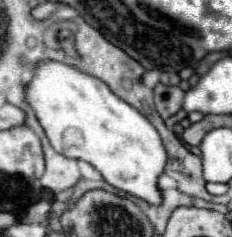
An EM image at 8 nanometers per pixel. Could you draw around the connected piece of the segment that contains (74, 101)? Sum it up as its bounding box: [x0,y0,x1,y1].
[25,60,167,204]

